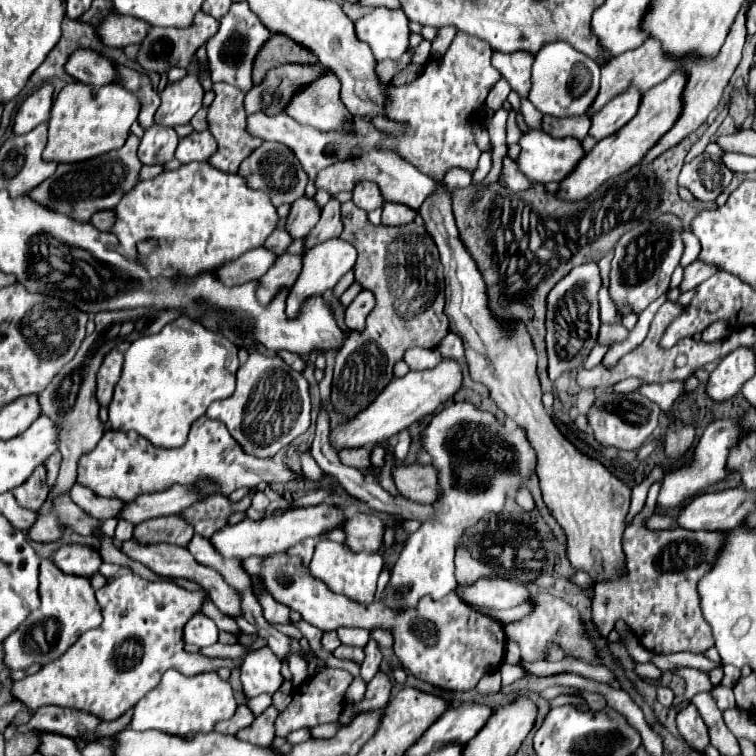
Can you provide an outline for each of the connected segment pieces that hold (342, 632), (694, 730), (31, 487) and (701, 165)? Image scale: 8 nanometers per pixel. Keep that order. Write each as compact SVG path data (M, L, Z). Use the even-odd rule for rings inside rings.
M339 628L337 636L341 644L347 644L347 646L365 648L365 644L369 642L369 630L363 630L363 628Z
M687 704L677 714L677 728L693 750L703 752L703 748L709 744L709 734L705 730L705 722L693 704Z
M37 466L29 480L17 486L17 490L13 490L13 496L17 498L19 506L25 506L29 510L39 510L47 500L47 494L49 490L45 486L45 466Z
M707 154L687 162L679 174L679 186L685 186L697 200L715 200L731 182L731 170Z

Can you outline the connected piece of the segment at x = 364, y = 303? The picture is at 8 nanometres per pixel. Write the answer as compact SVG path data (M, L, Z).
M365 290L359 292L357 298L345 310L345 326L351 332L363 332L365 330L365 318L367 318L371 308L373 308L373 294L369 294Z

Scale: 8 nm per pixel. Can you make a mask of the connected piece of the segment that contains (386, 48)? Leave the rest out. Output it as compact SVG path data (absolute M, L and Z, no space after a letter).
M375 8L367 16L355 20L355 34L369 44L377 62L399 60L409 48L409 20L401 10Z

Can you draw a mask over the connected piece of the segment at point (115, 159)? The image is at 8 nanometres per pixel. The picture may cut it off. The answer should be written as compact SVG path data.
M133 134L127 138L127 142L121 146L121 150L113 150L105 156L97 156L89 162L77 162L77 164L59 164L55 174L41 182L33 192L29 192L29 198L37 204L61 212L77 222L87 222L95 212L99 210L111 210L125 192L129 192L139 180L141 162L137 158L137 146L139 138Z

